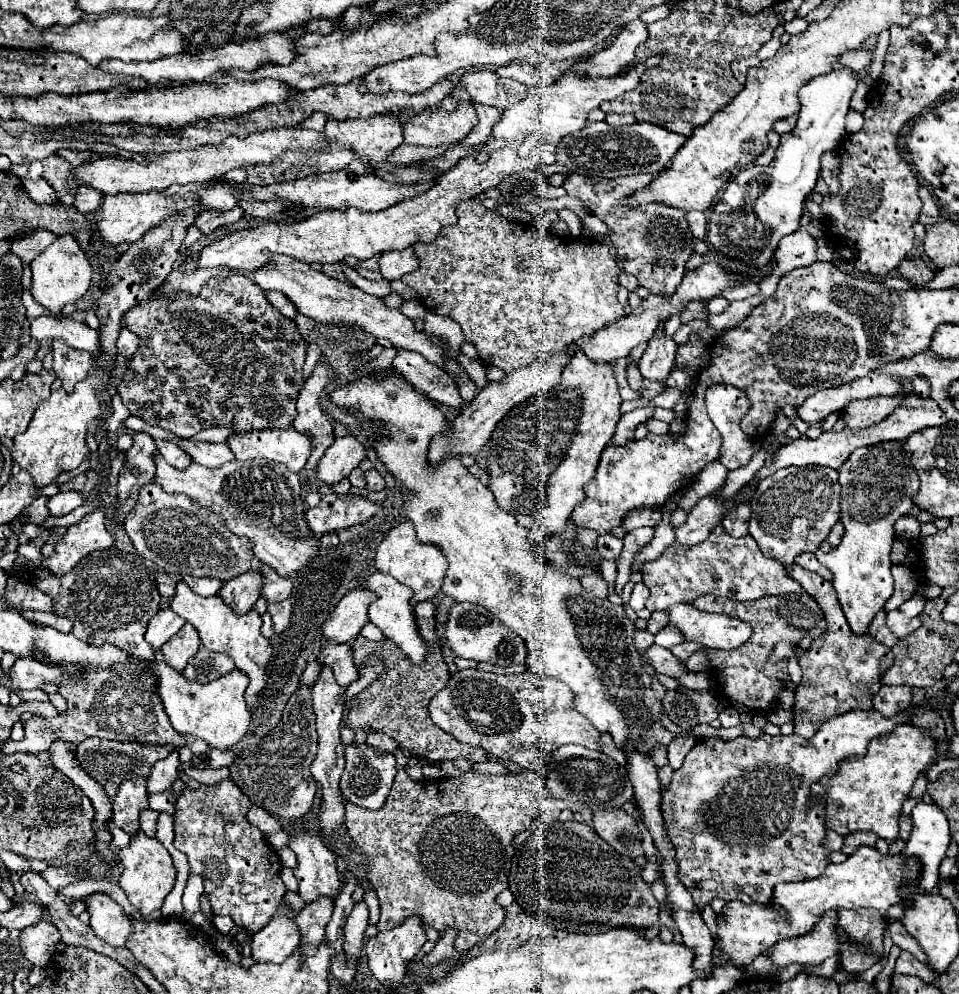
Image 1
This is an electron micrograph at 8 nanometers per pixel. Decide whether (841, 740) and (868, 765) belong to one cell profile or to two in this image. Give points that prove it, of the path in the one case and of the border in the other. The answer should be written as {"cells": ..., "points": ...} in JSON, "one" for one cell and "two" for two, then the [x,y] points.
{"cells":"two","points":[[812,788],[813,784],[816,784],[821,778],[837,775],[841,760],[865,756],[867,746],[873,738],[889,734],[897,724],[903,723]]}

